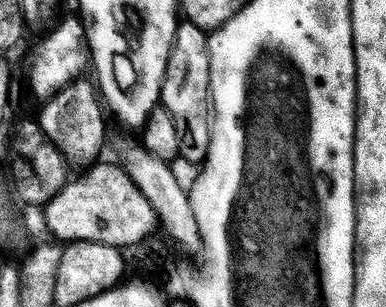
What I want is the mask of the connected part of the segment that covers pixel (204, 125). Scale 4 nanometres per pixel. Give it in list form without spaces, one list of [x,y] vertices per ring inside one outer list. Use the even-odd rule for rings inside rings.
[[[180,23],[171,47],[161,104],[177,126],[180,157],[196,166],[202,165],[211,145],[211,59],[208,33],[196,24]]]

